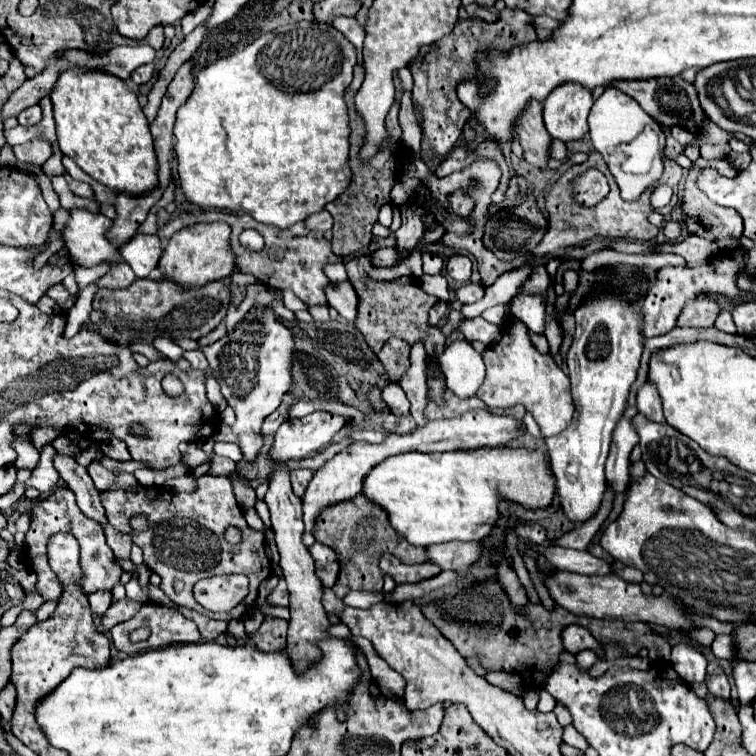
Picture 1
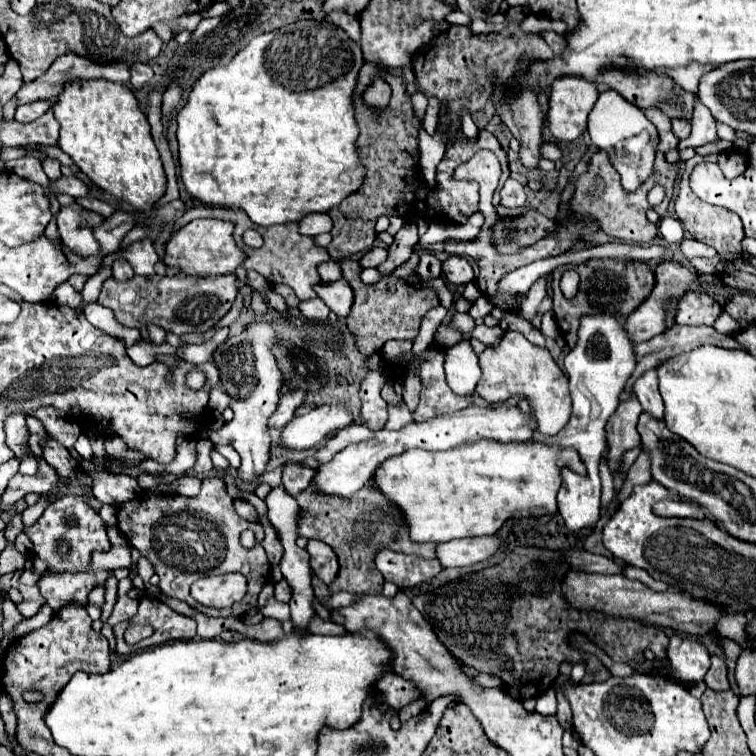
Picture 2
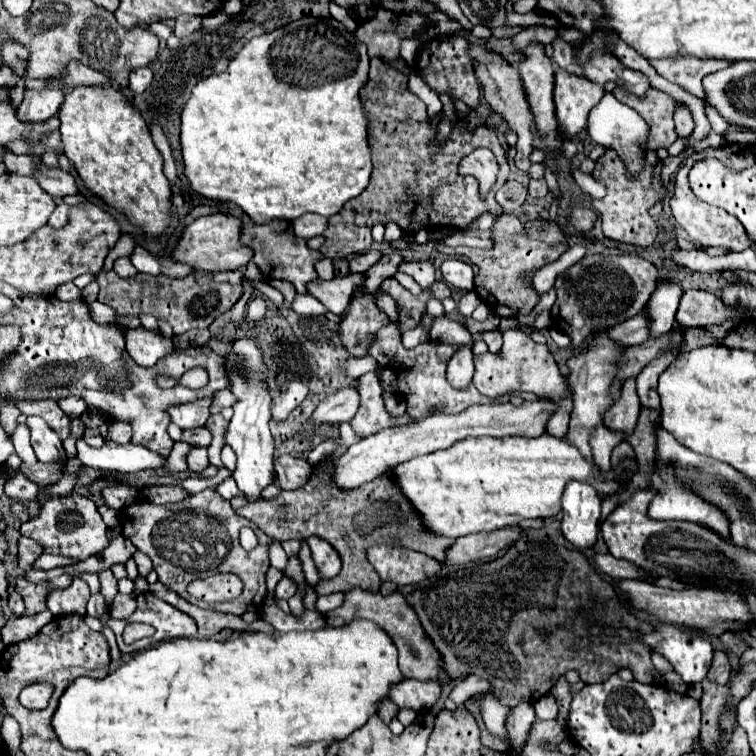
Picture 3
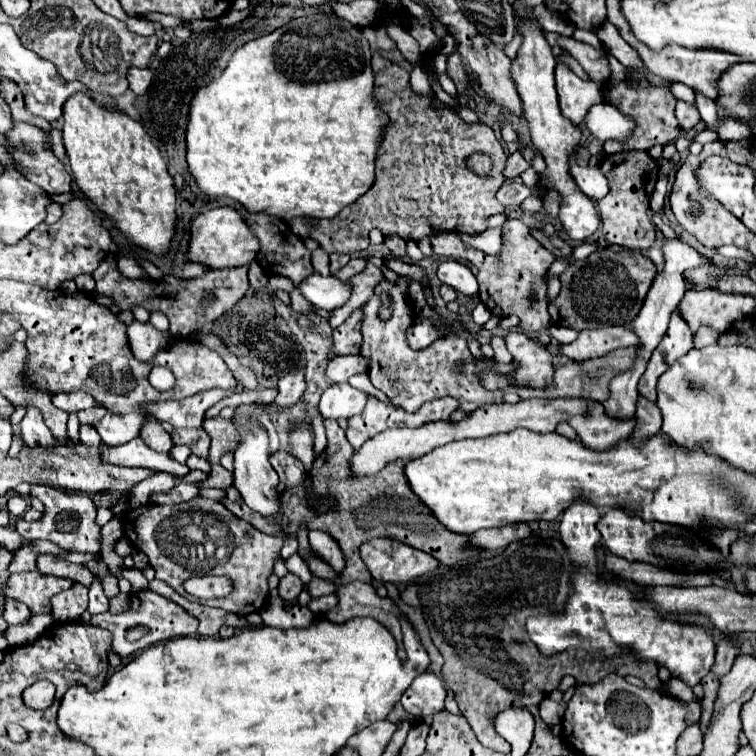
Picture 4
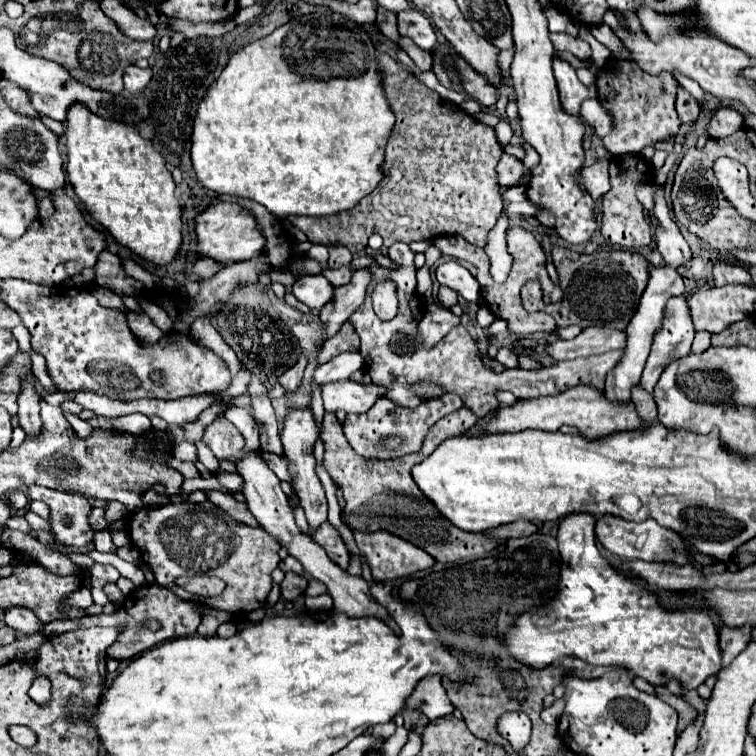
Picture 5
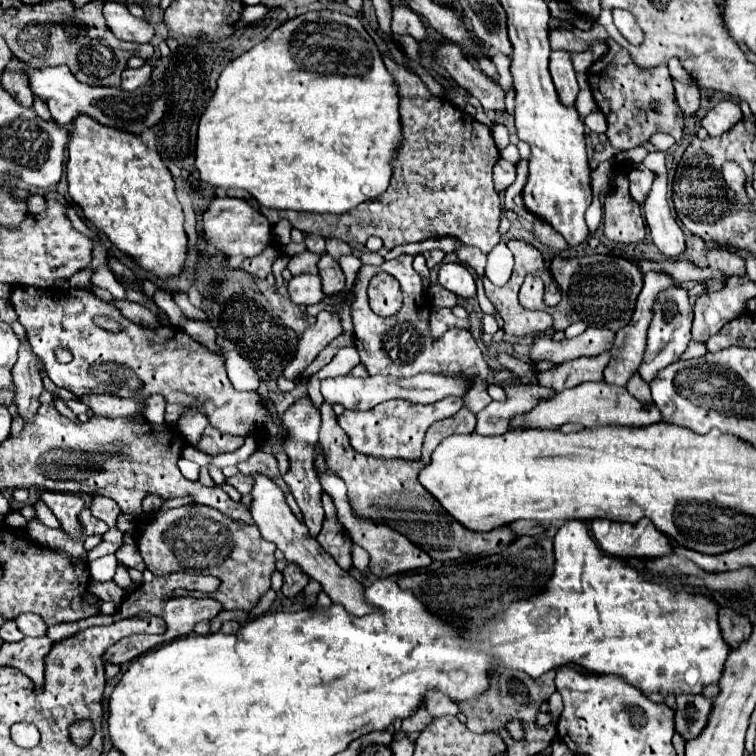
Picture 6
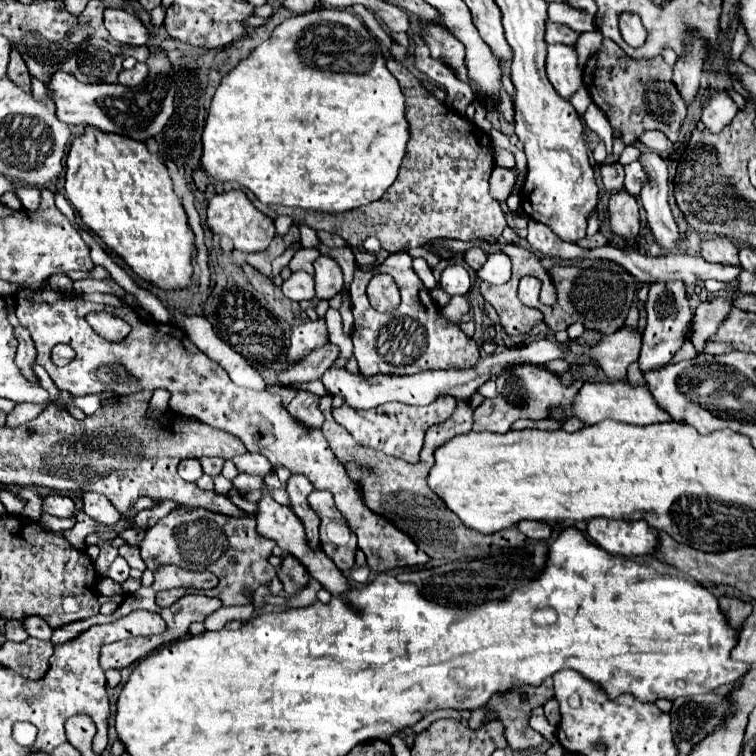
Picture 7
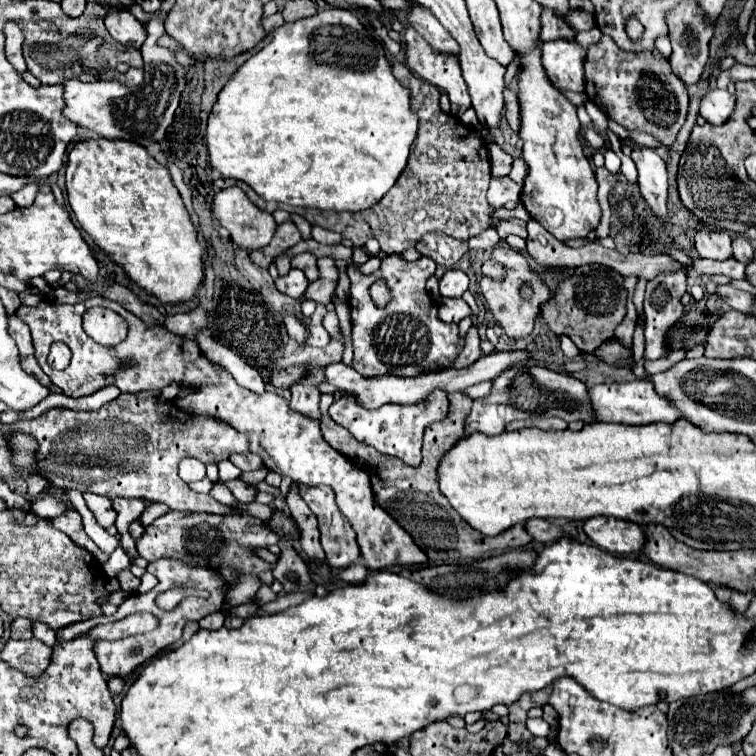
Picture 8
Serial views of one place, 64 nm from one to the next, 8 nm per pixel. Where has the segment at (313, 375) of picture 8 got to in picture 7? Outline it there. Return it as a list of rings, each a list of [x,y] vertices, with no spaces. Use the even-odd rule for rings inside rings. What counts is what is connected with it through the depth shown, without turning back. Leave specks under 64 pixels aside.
[[[300,390],[298,396],[286,406],[286,410],[302,426],[306,426],[308,430],[316,430],[324,422],[322,412],[318,410],[318,402],[320,402],[320,396],[312,394],[312,392],[306,392],[306,390]]]

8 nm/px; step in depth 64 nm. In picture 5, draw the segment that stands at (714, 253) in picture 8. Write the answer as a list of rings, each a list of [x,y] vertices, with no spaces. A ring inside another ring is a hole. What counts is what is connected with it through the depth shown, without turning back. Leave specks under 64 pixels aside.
[[[720,264],[714,268],[714,280],[716,286],[726,286],[726,284],[752,284],[752,278],[746,270],[746,266],[742,264]]]

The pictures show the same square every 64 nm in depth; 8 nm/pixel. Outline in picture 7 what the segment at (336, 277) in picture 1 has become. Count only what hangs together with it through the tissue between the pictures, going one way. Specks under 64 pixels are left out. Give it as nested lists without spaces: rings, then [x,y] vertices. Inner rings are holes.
[[[300,224],[298,228],[300,228],[300,234],[302,234],[302,246],[304,246],[304,248],[318,248],[318,246],[320,246],[318,234],[316,234],[310,226]]]

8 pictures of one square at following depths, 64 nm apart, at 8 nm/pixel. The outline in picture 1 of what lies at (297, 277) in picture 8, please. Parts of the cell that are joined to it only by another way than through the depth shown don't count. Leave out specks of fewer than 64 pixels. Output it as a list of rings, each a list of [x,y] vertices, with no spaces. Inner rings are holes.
[[[350,282],[332,284],[332,288],[328,288],[328,302],[348,322],[356,322],[356,316],[358,316],[358,294],[356,294],[356,290],[354,290],[354,286]]]

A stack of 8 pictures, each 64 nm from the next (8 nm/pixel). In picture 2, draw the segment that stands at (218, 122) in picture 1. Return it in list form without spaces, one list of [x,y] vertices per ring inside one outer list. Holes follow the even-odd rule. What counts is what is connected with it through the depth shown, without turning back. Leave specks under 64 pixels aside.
[[[300,20],[288,26],[282,26],[278,30],[272,30],[268,34],[260,34],[252,38],[252,42],[240,50],[230,64],[226,66],[214,66],[206,70],[194,84],[186,106],[178,112],[176,122],[176,138],[178,138],[178,160],[180,160],[180,178],[184,188],[202,204],[208,206],[224,206],[224,208],[240,208],[244,210],[250,220],[258,226],[274,226],[274,224],[286,224],[286,222],[298,222],[304,216],[312,212],[328,212],[330,208],[336,208],[348,194],[356,192],[364,178],[364,168],[354,152],[354,144],[358,138],[358,126],[354,120],[354,106],[352,106],[352,90],[356,86],[358,70],[364,64],[362,50],[356,42],[352,42],[344,30],[336,28],[330,20]]]

